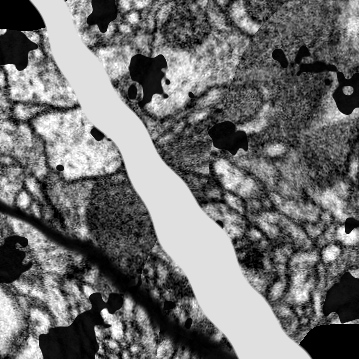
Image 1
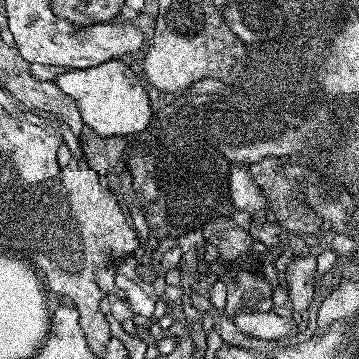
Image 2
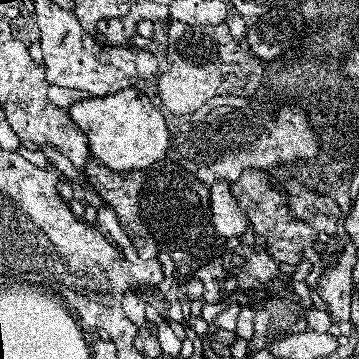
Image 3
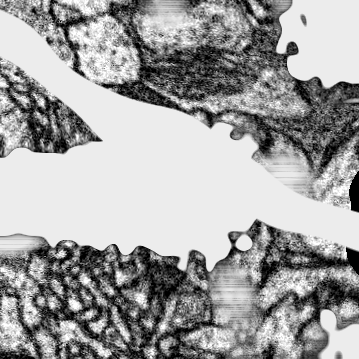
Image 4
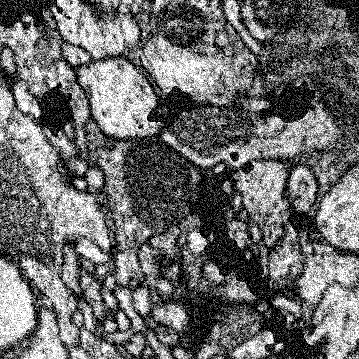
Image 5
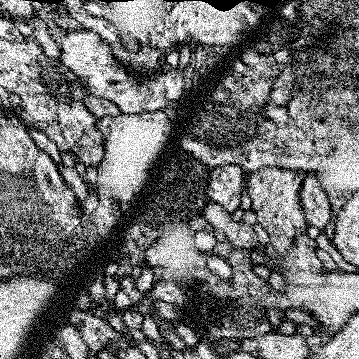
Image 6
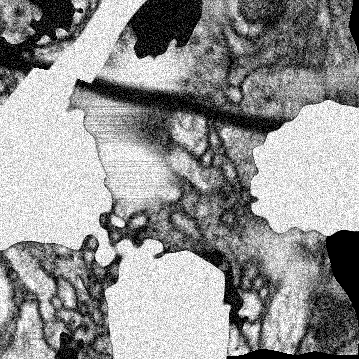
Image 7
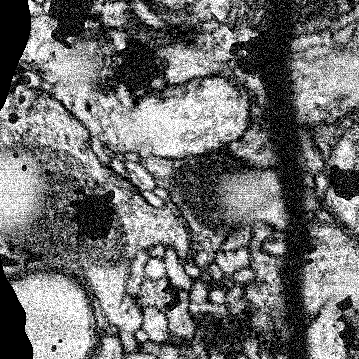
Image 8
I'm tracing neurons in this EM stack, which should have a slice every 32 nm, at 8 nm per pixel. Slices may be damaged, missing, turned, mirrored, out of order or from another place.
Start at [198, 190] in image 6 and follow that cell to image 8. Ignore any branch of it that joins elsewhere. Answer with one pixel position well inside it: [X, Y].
[213, 198]

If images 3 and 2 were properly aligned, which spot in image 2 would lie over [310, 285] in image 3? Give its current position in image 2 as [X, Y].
[280, 267]

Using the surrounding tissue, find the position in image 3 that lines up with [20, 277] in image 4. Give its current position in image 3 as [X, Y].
[114, 319]

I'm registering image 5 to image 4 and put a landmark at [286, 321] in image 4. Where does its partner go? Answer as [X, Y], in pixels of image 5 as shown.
[341, 301]

